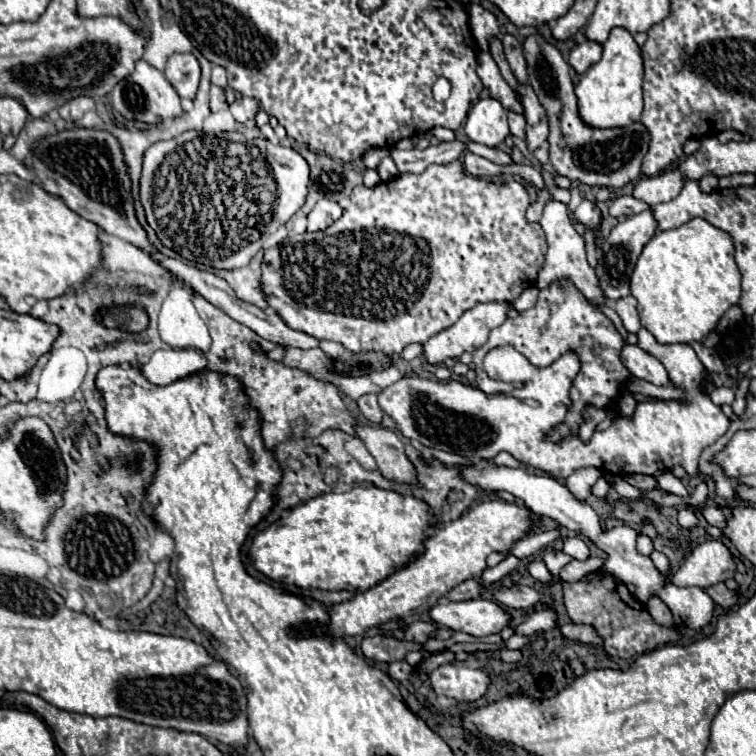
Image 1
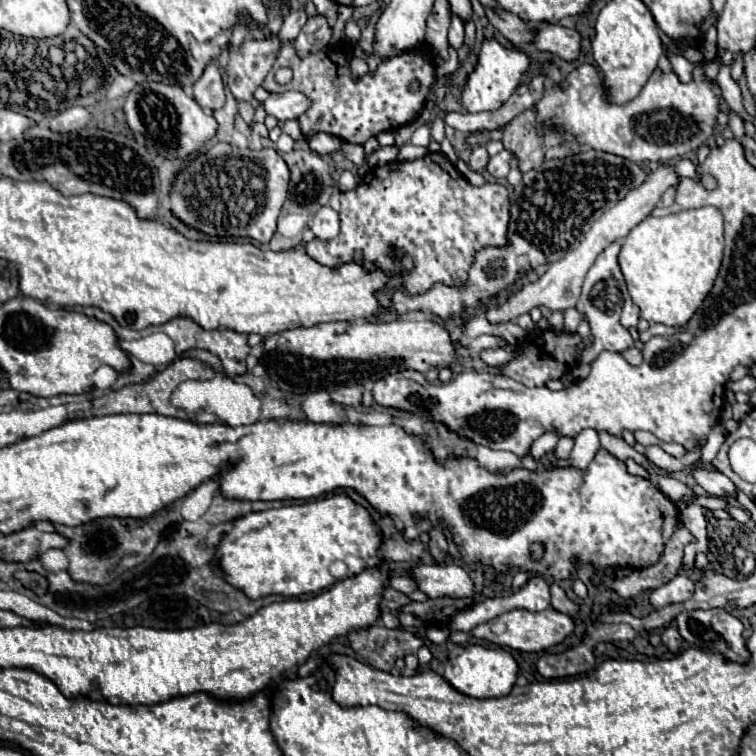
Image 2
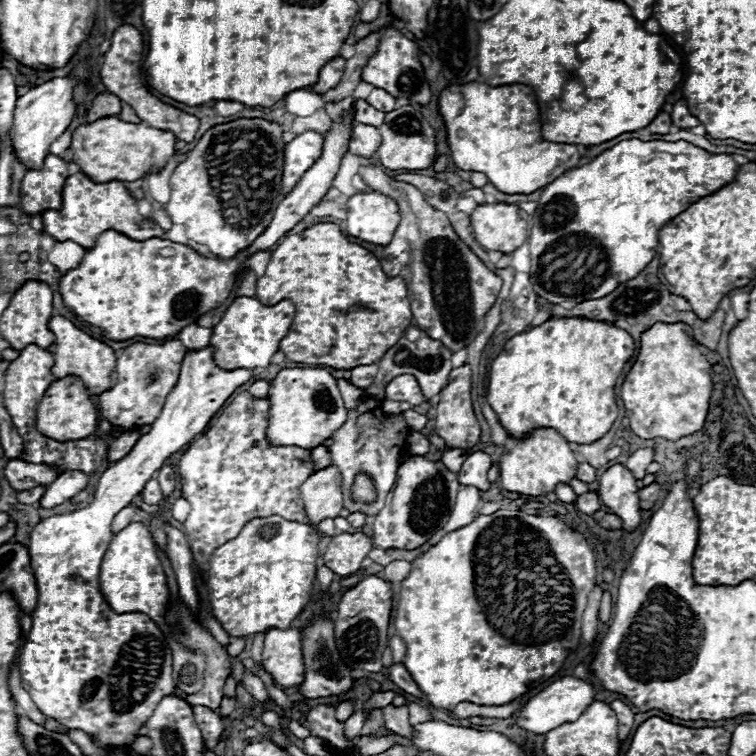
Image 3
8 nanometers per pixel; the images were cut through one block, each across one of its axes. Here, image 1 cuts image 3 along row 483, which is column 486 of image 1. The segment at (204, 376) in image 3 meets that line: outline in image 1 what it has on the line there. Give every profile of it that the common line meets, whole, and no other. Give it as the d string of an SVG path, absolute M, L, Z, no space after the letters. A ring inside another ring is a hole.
M494 98L478 100L468 112L464 132L472 142L496 148L510 134L508 112Z

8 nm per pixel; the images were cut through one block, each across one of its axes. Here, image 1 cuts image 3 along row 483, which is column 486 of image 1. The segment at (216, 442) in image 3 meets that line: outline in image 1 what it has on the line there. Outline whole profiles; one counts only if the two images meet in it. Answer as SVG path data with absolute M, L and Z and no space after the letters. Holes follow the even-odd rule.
M458 160L450 164L432 164L422 174L400 174L394 180L380 182L374 188L356 186L352 190L352 204L344 210L342 218L336 220L330 228L322 232L304 232L304 234L290 234L284 242L266 248L264 260L262 260L262 292L266 294L268 306L272 306L278 316L294 330L306 332L320 340L334 340L340 342L350 352L362 352L362 350L374 350L374 352L396 352L400 354L404 346L412 342L424 344L430 336L442 332L444 328L452 326L466 310L474 308L476 304L484 302L512 302L516 300L526 288L534 286L538 268L544 266L546 258L546 238L544 230L536 222L526 220L526 210L532 204L532 198L522 182L516 180L504 180L504 184L488 182L476 176L468 176L462 170L462 164Z

